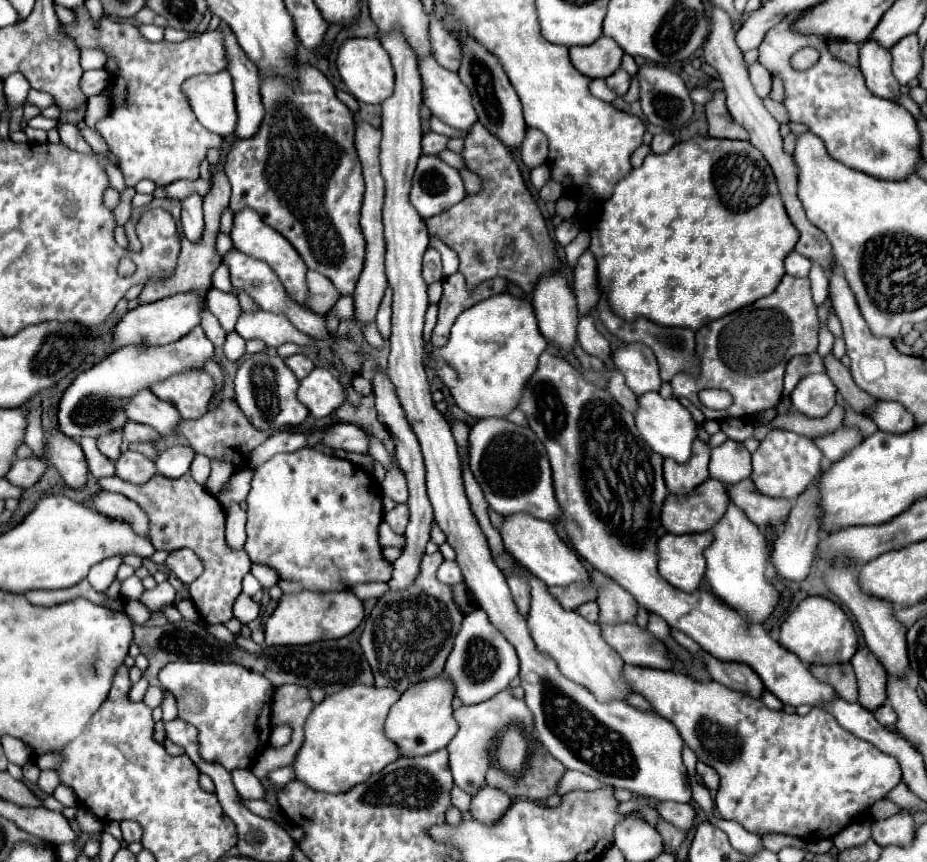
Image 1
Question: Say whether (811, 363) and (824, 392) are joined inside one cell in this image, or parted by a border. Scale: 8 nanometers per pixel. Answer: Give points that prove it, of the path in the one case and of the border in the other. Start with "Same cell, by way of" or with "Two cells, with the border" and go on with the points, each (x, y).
Two cells, with the border (789, 397), (791, 391), (795, 388), (795, 385), (804, 376), (806, 376), (806, 374), (813, 374), (825, 371)

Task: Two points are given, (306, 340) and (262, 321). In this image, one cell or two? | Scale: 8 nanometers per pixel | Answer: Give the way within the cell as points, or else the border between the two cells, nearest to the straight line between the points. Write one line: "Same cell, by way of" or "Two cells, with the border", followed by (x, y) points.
Same cell, by way of (284, 334)

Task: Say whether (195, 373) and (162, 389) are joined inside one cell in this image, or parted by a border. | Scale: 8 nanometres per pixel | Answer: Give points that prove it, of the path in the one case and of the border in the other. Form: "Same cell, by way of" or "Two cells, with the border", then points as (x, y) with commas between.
Same cell, by way of (181, 387)

